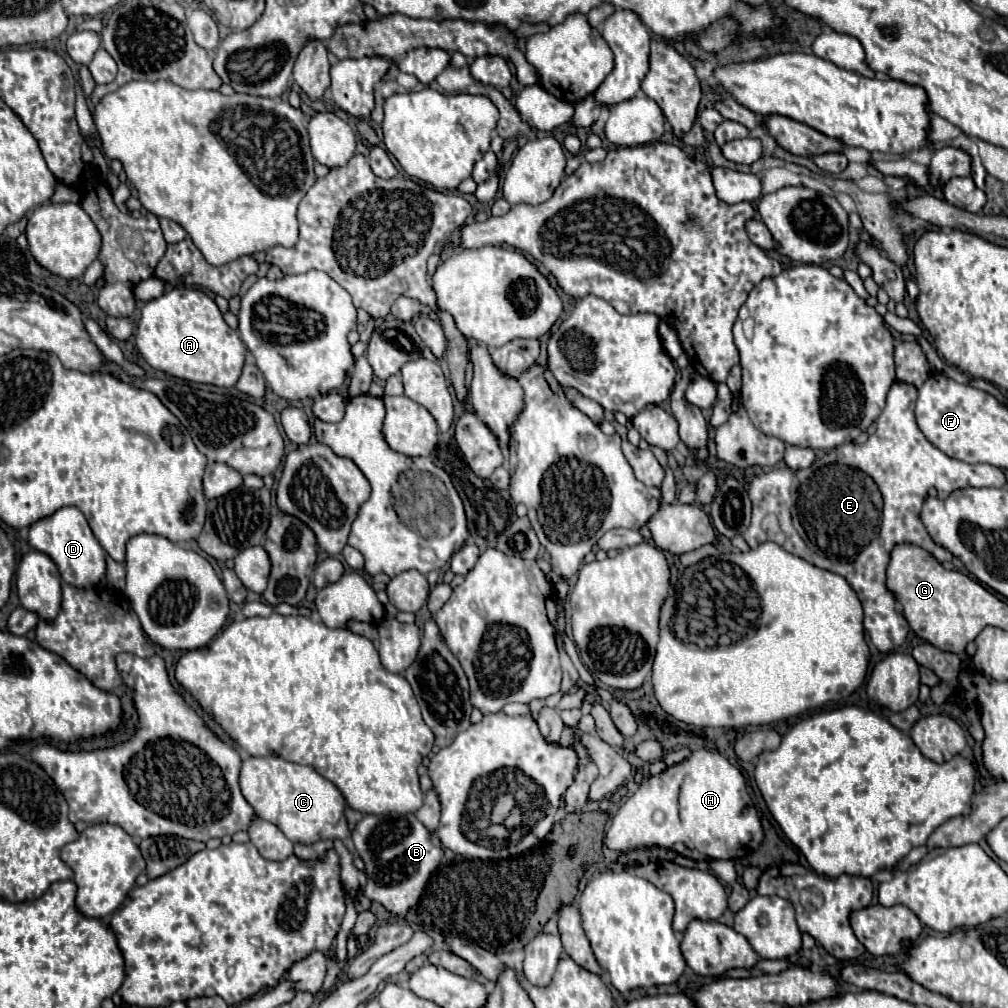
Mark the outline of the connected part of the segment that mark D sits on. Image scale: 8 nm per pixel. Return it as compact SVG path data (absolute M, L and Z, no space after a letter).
M63 507L57 513L53 513L47 519L37 521L29 527L29 541L31 547L47 553L55 565L59 567L59 573L65 583L79 585L79 589L91 589L99 585L105 577L105 551L99 545L99 541L93 537L93 531L83 517L83 513L77 507Z

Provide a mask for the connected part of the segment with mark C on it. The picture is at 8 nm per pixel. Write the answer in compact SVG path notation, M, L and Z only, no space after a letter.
M277 755L245 757L239 783L243 797L255 809L257 817L277 825L293 843L311 845L323 839L345 841L351 835L345 819L345 797L309 765L297 765Z

